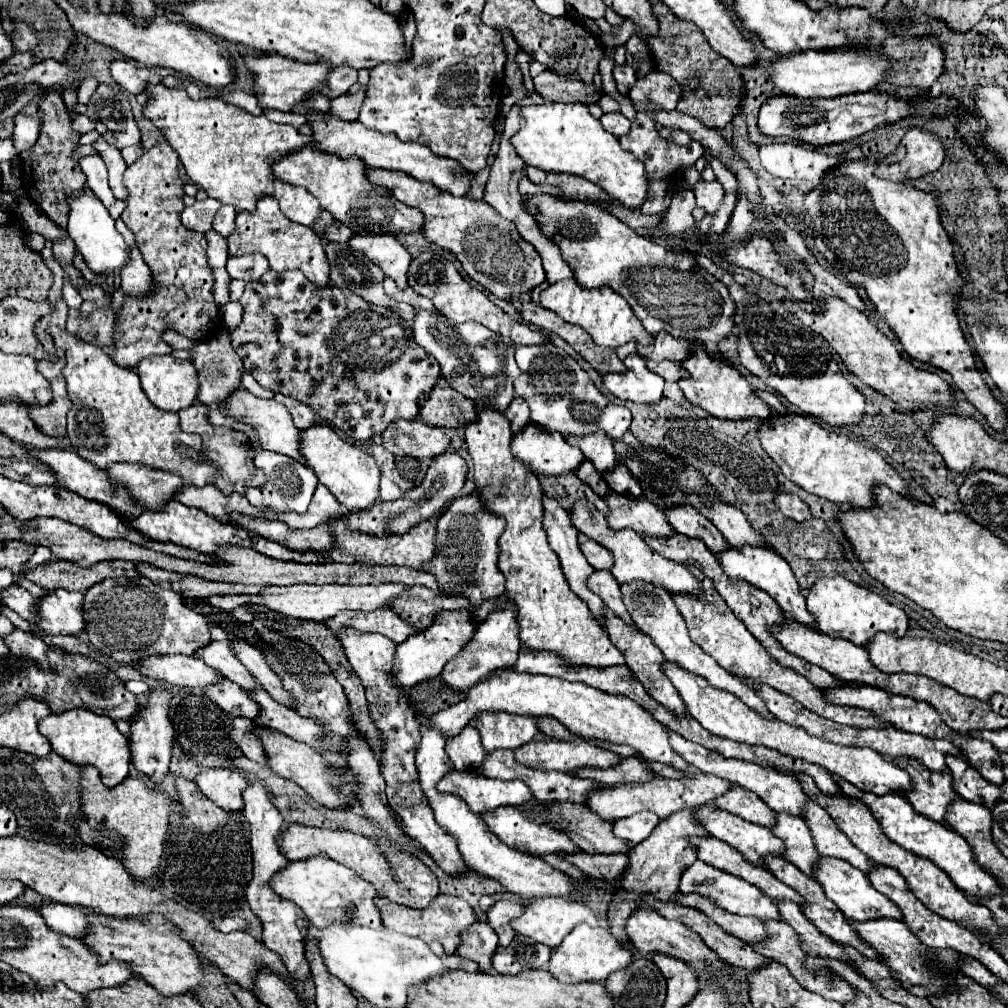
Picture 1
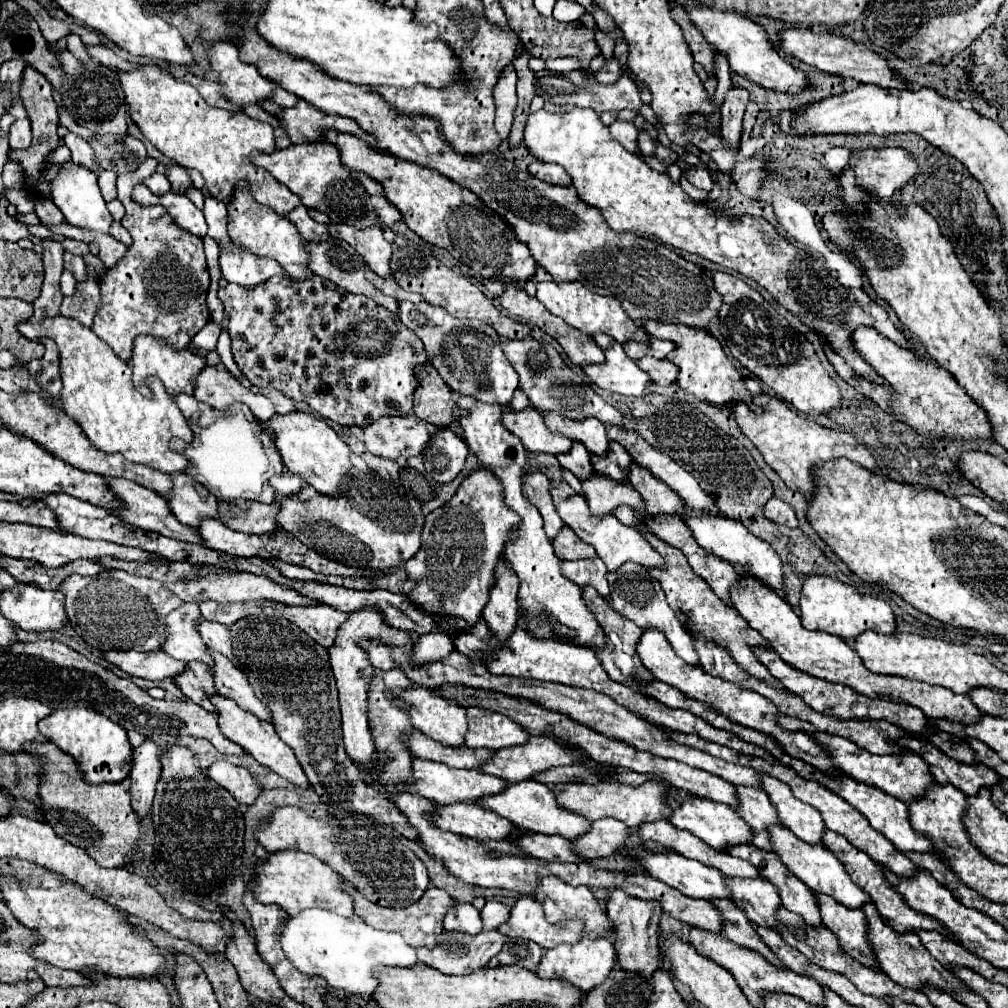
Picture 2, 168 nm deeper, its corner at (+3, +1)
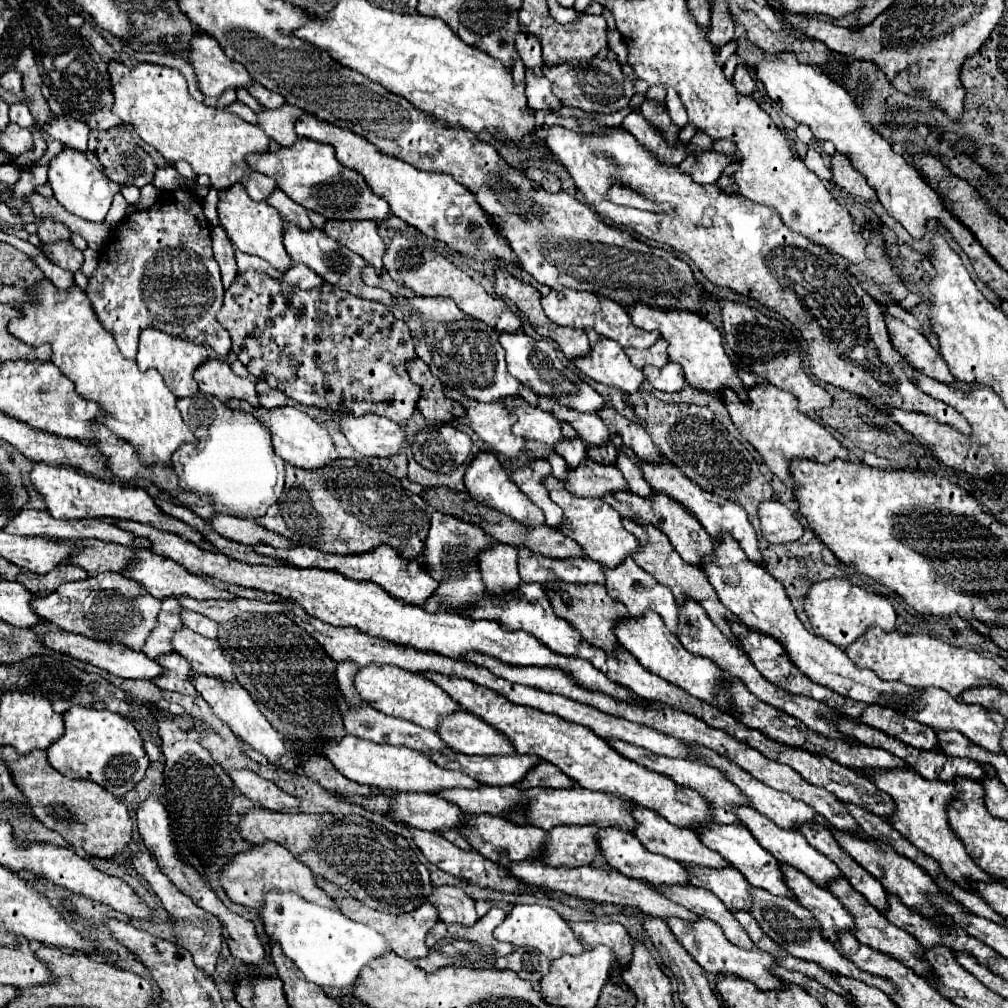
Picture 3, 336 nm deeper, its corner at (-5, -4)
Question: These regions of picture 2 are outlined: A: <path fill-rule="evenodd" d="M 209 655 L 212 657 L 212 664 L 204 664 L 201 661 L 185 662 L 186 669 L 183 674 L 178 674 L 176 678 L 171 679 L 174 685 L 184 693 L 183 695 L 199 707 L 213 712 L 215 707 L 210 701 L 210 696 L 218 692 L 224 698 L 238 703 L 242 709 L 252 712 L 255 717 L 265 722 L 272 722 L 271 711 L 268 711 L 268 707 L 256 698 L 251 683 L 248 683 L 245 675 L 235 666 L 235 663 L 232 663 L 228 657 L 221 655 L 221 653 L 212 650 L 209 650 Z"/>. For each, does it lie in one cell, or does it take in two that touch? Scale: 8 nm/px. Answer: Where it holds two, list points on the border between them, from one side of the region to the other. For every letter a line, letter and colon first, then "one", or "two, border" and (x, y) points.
A: two, border (207, 664), (206, 667), (213, 678), (217, 691)

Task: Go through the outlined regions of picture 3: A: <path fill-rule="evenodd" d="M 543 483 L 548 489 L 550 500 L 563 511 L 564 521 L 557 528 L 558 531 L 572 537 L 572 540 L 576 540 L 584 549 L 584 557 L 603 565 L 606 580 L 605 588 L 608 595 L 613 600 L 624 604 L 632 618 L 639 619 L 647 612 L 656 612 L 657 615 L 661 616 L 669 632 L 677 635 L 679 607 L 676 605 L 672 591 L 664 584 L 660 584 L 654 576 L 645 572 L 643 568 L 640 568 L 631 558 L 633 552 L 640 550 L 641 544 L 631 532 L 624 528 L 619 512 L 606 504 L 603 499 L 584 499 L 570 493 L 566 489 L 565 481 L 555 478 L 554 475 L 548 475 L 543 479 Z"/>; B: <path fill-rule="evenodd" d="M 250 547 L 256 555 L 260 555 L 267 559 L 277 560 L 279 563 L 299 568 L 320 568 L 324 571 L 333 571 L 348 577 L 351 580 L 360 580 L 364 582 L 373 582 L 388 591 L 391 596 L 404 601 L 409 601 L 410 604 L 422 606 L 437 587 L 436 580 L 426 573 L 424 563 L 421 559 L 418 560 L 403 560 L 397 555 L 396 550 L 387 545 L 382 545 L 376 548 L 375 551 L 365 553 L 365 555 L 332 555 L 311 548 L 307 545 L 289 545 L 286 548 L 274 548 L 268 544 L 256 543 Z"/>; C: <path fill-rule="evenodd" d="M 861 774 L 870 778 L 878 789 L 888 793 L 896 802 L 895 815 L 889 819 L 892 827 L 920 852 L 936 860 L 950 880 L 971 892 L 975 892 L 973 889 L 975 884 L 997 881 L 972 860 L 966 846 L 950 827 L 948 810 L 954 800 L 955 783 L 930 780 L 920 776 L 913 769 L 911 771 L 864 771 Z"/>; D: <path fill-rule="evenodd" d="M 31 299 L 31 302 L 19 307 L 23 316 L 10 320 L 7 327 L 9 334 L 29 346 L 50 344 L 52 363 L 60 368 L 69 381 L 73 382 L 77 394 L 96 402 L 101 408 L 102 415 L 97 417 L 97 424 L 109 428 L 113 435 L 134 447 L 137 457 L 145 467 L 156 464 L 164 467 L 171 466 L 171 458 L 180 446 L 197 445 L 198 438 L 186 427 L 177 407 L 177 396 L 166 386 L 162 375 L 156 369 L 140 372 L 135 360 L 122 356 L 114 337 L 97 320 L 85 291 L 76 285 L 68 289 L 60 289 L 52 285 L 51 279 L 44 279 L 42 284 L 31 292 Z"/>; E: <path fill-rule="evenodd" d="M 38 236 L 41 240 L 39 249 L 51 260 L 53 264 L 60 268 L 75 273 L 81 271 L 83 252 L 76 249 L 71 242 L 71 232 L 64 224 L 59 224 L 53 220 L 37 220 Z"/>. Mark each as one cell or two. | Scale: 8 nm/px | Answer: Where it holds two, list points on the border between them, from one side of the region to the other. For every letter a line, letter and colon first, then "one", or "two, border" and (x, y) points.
A: two, border (630, 556), (618, 566), (613, 568), (603, 567)
B: one
C: one
D: one
E: two, border (70, 241), (59, 239), (52, 243), (42, 243)

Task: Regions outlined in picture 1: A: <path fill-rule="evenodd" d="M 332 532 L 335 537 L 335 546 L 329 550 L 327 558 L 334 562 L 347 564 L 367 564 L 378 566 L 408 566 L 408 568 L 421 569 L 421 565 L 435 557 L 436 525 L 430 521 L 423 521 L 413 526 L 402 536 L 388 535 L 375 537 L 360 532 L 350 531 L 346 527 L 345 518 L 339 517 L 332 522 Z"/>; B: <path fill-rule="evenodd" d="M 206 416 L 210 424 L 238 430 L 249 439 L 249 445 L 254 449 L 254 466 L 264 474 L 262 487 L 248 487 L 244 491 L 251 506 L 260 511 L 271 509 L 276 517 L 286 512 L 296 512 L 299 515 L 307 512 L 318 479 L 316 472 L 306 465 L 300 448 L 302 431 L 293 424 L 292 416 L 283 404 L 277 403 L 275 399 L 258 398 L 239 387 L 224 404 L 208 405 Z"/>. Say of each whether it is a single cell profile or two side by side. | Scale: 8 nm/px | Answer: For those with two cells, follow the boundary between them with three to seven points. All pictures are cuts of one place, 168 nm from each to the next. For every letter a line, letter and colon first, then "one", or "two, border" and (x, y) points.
A: one
B: two, border (220, 405), (228, 415), (249, 424), (265, 449), (290, 456), (305, 465)

